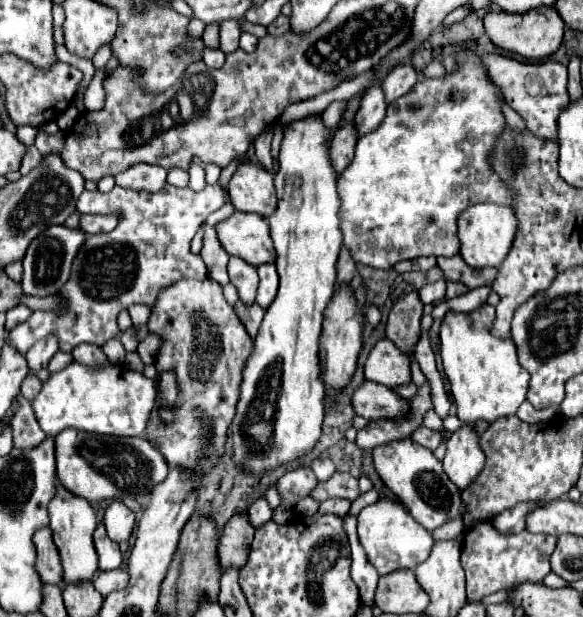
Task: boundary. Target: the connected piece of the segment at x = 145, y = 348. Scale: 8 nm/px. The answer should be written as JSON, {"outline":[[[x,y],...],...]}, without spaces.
{"outline":[[[148,332],[148,336],[140,342],[140,346],[138,346],[138,354],[140,354],[140,358],[142,358],[144,364],[152,364],[152,362],[154,362],[154,356],[158,354],[156,350],[160,348],[158,340],[160,340],[160,336]]]}

